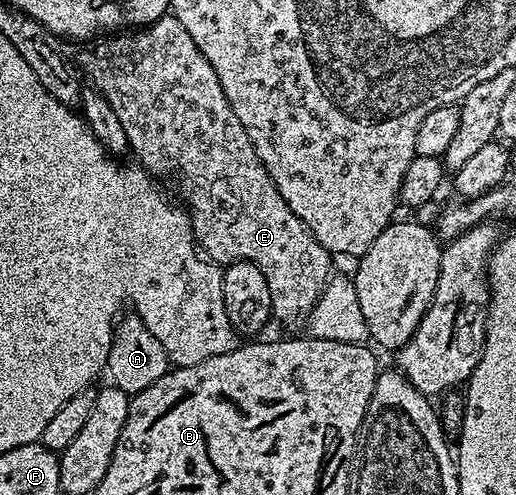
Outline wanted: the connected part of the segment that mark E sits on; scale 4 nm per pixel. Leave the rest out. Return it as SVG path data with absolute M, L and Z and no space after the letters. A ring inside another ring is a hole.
M165 16L158 19L157 22L151 22L149 26L136 28L131 32L116 32L111 36L101 37L96 44L97 46L89 54L81 56L79 65L81 67L84 65L88 69L88 78L92 81L89 83L95 90L102 92L102 96L106 96L106 100L110 100L110 108L114 108L118 120L122 120L122 128L126 128L131 153L133 155L136 153L135 161L157 179L173 178L180 185L180 194L184 197L182 202L188 211L188 217L192 220L192 237L196 239L197 247L216 264L229 262L258 264L262 268L262 276L266 276L266 284L270 284L272 318L275 321L280 321L284 326L302 325L303 327L312 309L315 308L320 294L328 285L330 275L334 270L332 269L333 255L329 254L326 248L322 248L322 244L318 244L318 240L312 235L310 228L306 228L306 224L302 224L302 220L298 220L298 216L294 216L294 212L290 212L290 204L286 204L286 200L282 200L274 180L270 180L262 160L258 160L258 152L254 152L254 144L250 144L250 136L246 136L238 116L234 116L234 108L230 108L230 100L226 100L226 92L222 92L222 84L218 84L218 72L214 72L214 68L210 68L210 60L206 60L206 56L202 56L202 52L198 52L198 44L194 44L190 32L186 32L186 28L182 28L182 24L176 18Z

